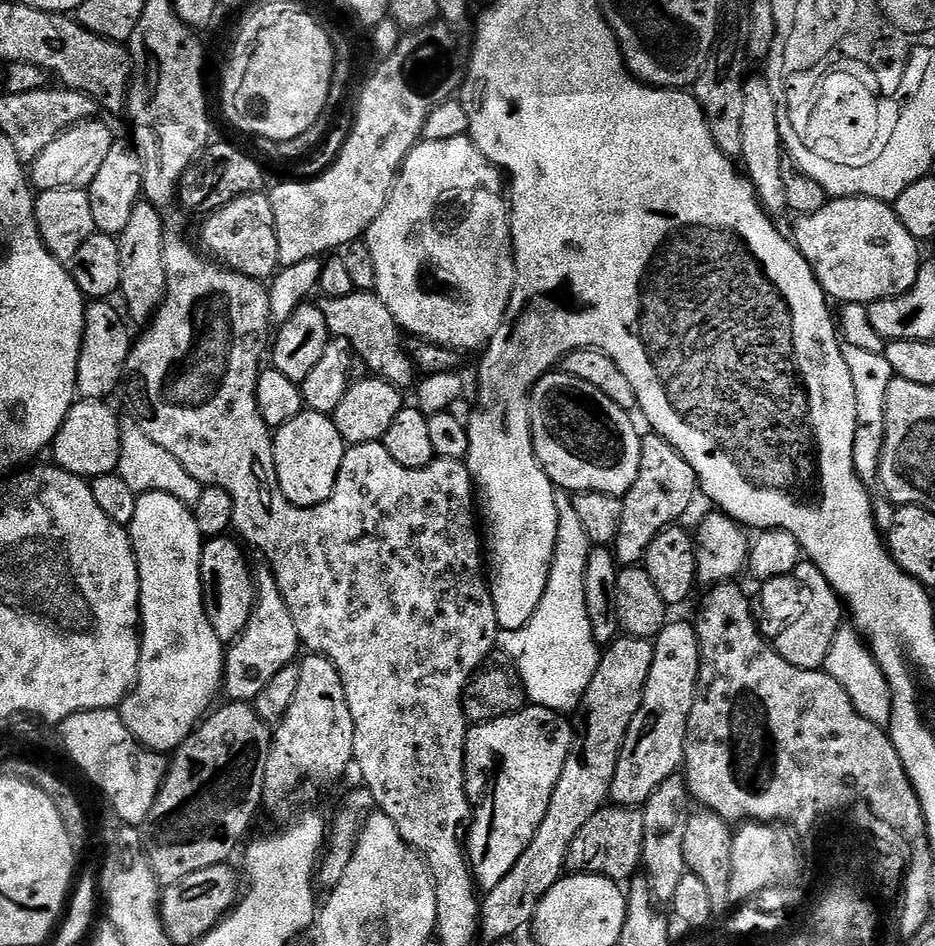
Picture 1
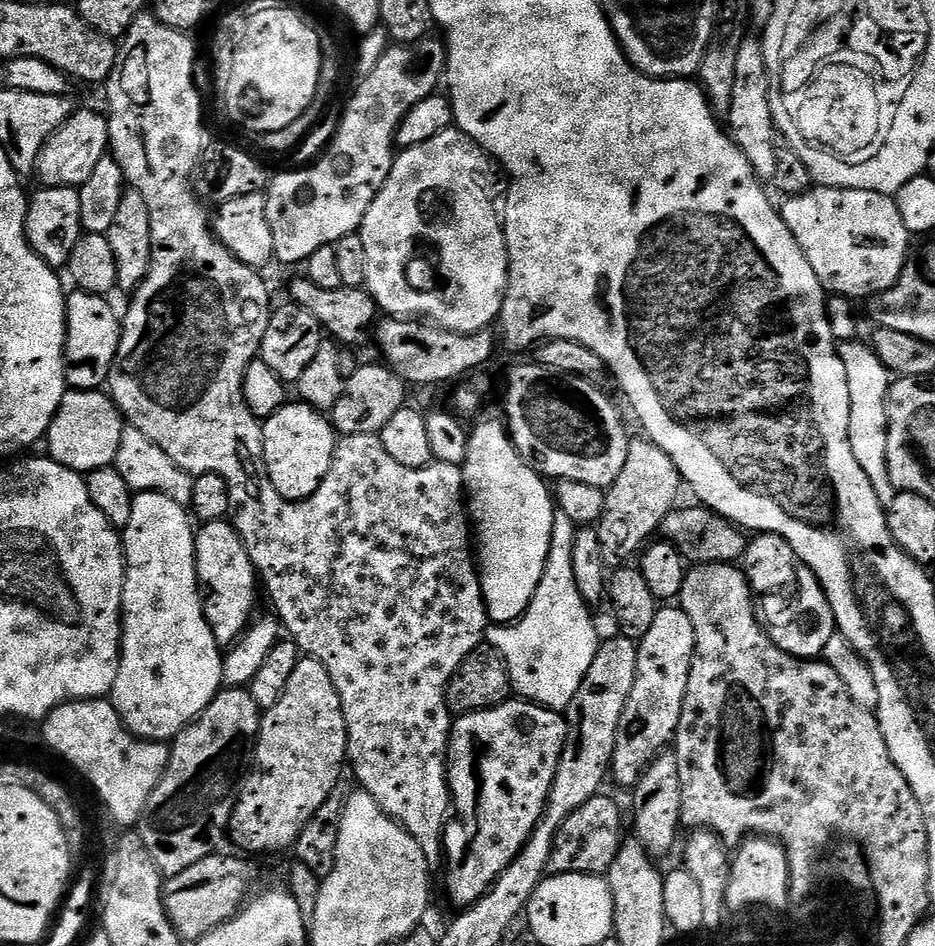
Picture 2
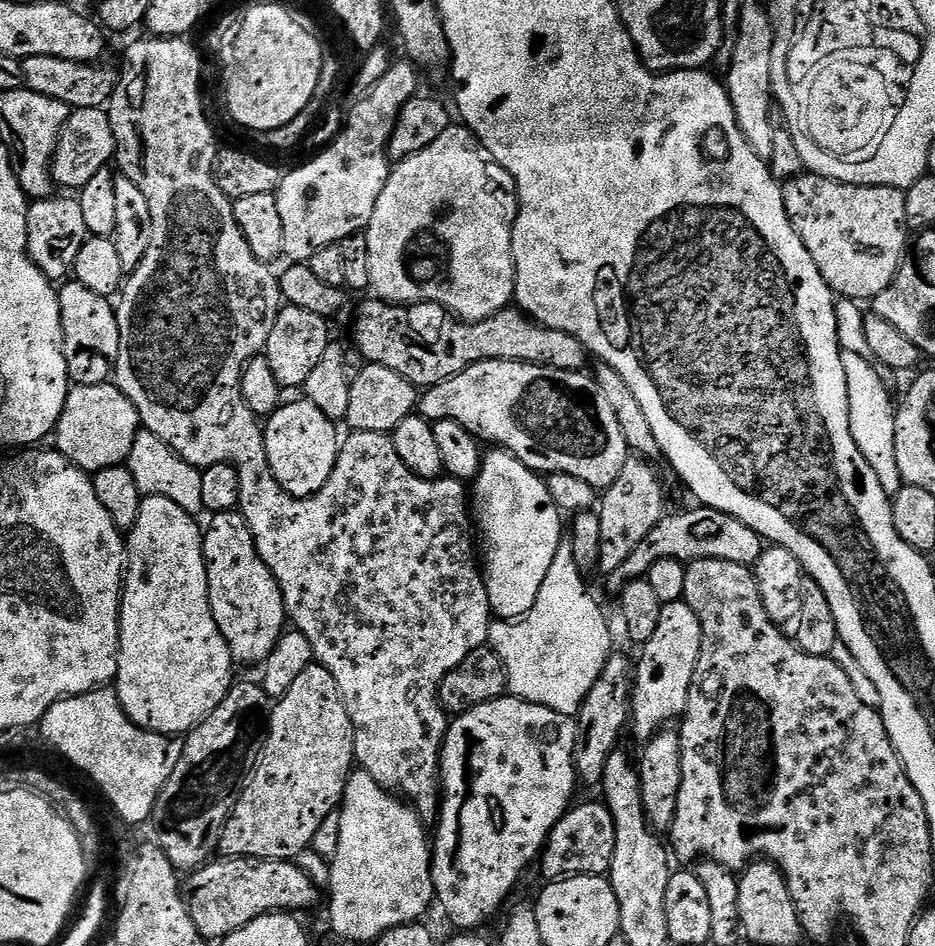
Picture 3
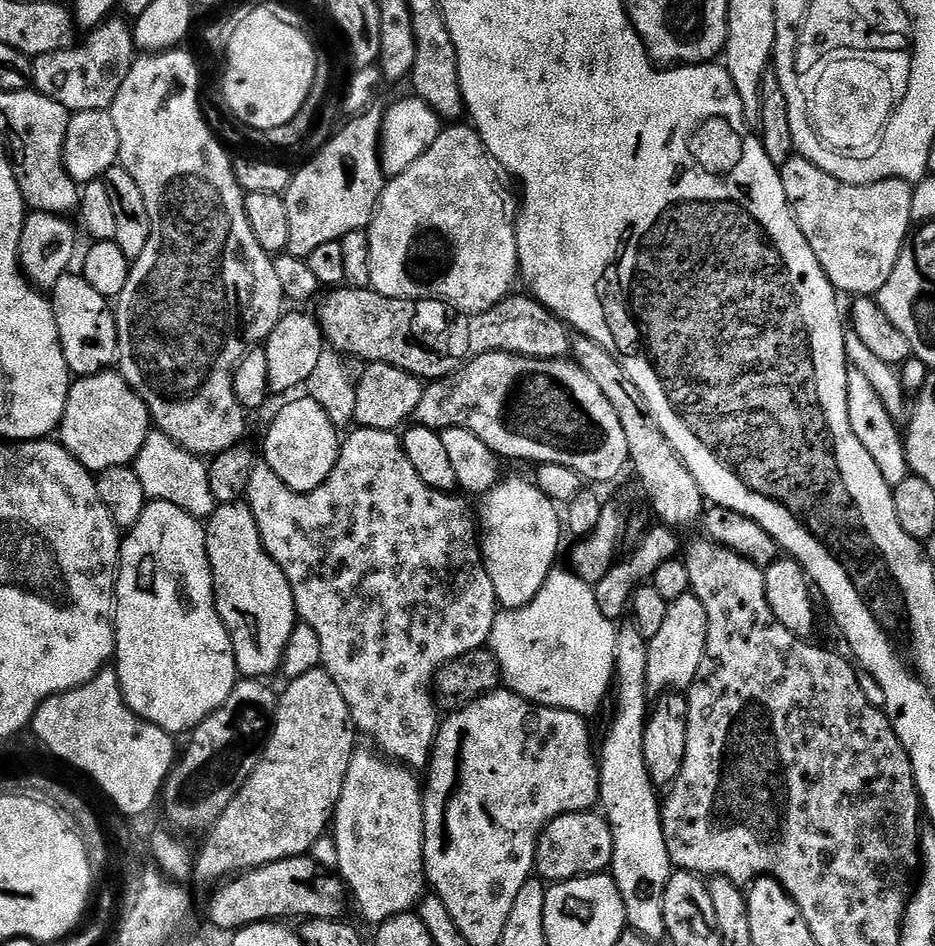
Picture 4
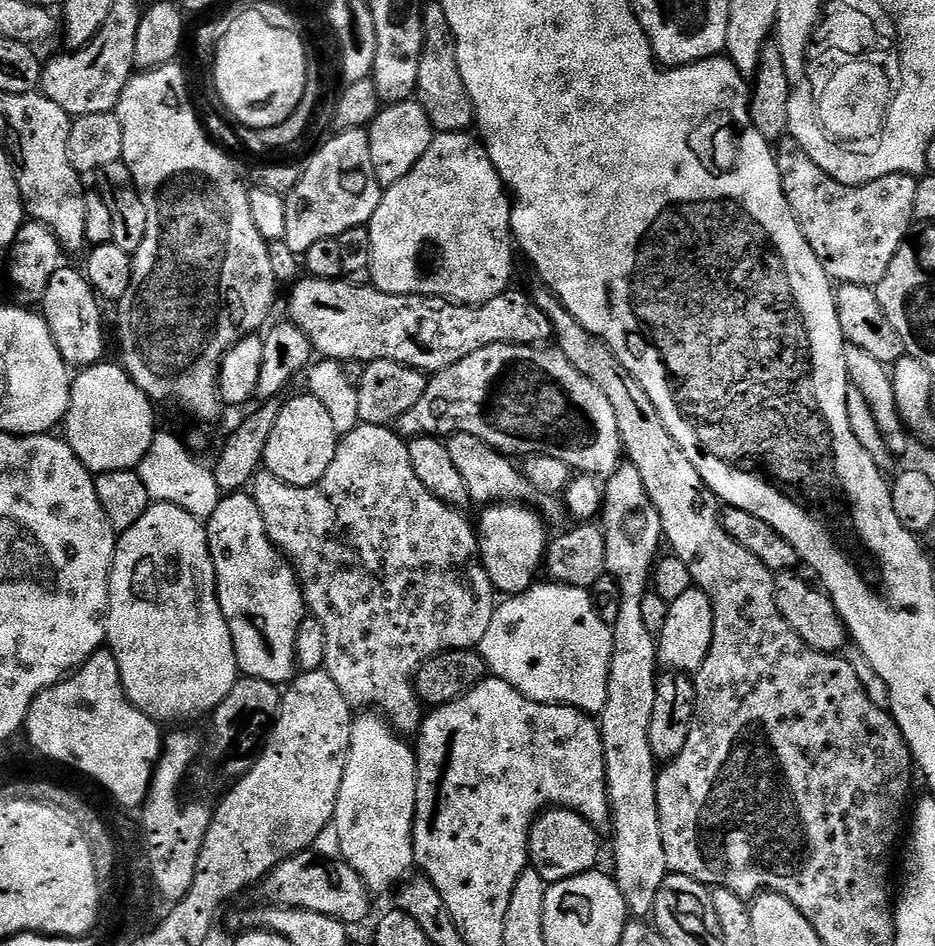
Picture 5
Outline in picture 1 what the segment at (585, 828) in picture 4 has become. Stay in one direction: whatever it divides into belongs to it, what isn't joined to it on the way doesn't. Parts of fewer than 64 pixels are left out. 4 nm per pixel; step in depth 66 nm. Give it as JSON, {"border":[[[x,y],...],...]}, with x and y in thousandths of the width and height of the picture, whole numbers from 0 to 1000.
{"border":[[[643,852],[622,869],[610,890],[605,918],[612,924],[646,926],[650,930],[667,932],[677,925],[676,916],[686,912],[687,865],[684,858],[672,852]]]}

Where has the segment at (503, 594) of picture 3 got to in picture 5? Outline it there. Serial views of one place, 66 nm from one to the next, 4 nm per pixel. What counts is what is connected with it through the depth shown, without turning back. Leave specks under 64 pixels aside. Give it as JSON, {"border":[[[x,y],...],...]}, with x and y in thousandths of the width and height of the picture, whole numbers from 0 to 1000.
{"border":[[[532,531],[514,541],[518,542],[513,545],[513,554],[511,550],[513,593],[526,621],[535,628],[555,628],[568,622],[574,612],[573,604],[579,604],[582,581],[588,570],[587,563],[582,563],[584,554],[579,542],[568,541],[556,531]]]}

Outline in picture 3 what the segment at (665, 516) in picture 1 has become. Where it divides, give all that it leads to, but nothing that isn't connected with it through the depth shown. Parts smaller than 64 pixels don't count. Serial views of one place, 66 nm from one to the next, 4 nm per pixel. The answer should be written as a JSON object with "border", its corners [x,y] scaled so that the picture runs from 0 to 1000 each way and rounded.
{"border":[[[674,484],[665,493],[665,501],[655,511],[653,516],[644,520],[644,536],[641,538],[644,552],[644,581],[640,597],[643,606],[661,603],[670,590],[674,590],[678,577],[699,560],[699,556],[712,543],[710,537],[710,516],[706,513],[706,503],[689,484]]]}

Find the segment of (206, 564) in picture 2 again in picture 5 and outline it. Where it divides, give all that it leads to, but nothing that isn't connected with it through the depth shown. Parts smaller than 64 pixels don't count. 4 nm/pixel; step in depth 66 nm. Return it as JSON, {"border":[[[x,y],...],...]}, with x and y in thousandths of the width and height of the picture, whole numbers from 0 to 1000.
{"border":[[[264,519],[236,523],[233,539],[229,539],[227,547],[220,551],[220,557],[225,590],[231,604],[231,631],[242,653],[242,662],[246,662],[253,707],[262,716],[272,719],[289,721],[296,725],[307,724],[319,710],[317,675],[319,662],[327,650],[325,625],[321,623],[317,604],[282,563],[280,543]]]}

